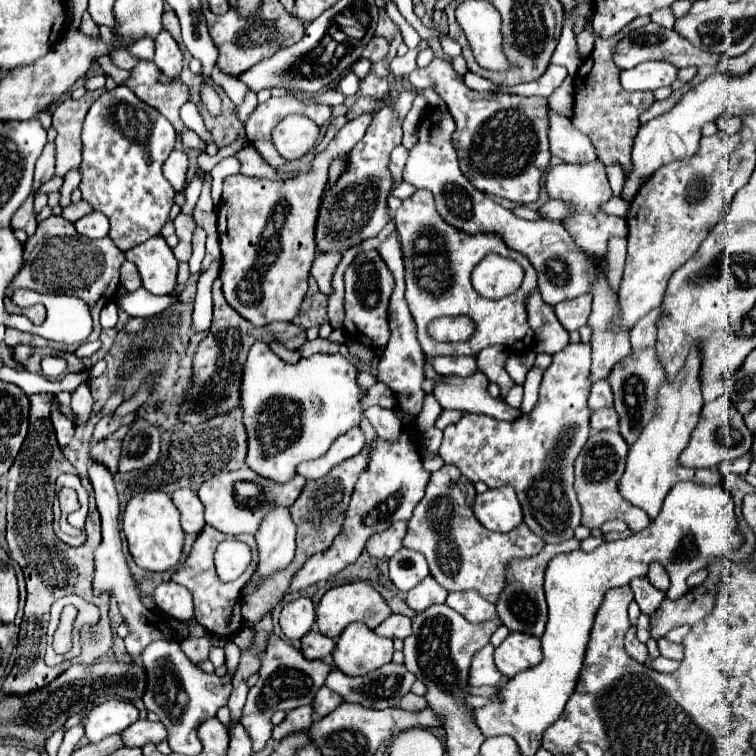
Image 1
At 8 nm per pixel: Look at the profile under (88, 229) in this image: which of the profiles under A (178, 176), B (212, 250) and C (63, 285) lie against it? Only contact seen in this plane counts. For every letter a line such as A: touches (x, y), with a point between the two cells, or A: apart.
A: apart
B: apart
C: touches (85, 235)

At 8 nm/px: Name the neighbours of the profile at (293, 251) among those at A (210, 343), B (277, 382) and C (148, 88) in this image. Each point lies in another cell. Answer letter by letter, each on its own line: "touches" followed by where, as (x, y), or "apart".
A: touches (242, 315)
B: apart
C: apart

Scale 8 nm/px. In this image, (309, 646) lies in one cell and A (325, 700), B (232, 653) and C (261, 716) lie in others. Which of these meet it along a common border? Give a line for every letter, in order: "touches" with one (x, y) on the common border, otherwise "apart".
A: apart
B: apart
C: touches (307, 657)

